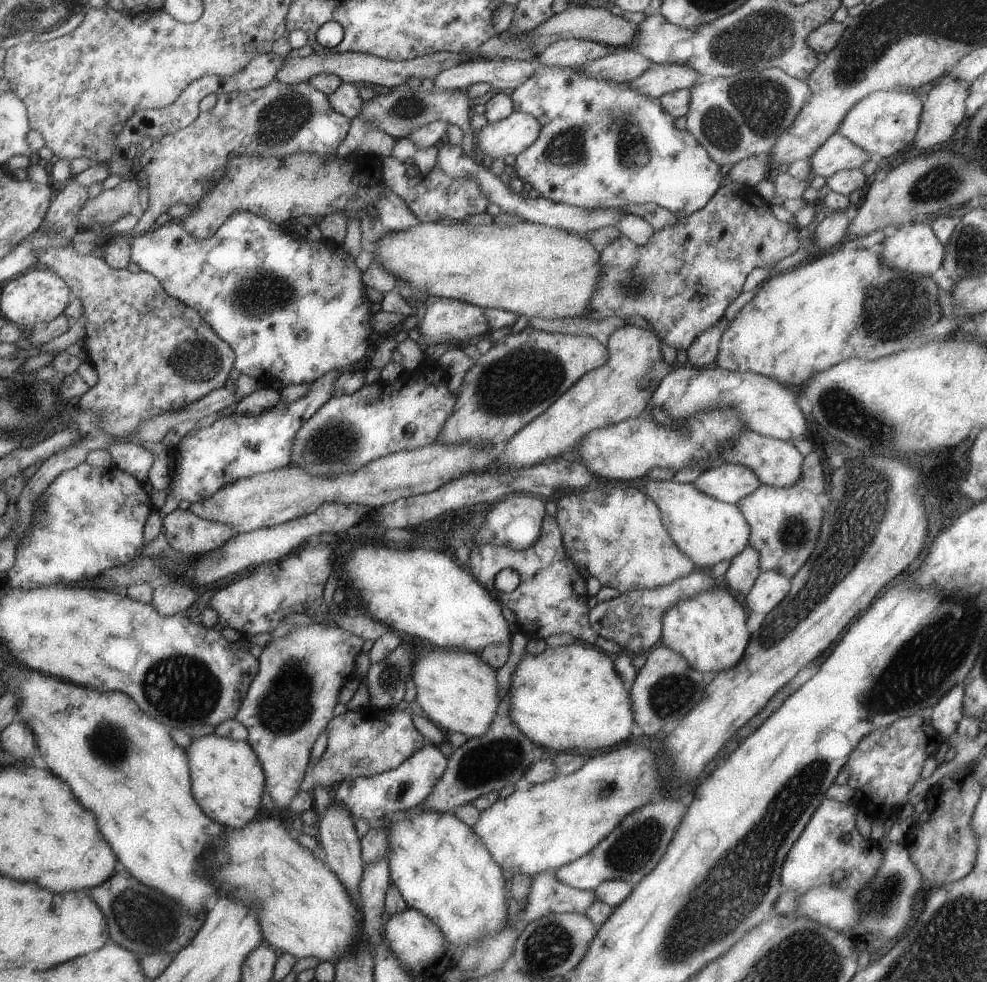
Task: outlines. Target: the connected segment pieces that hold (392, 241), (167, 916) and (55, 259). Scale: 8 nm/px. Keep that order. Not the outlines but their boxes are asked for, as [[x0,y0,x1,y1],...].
[[372,221,602,319],[90,870,207,954],[37,242,235,438]]

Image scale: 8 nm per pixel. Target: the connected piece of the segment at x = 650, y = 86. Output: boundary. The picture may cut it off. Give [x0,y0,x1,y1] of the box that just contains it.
[628,63,698,99]

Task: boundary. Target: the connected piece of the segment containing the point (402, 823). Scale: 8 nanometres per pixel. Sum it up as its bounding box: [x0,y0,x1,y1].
[384,809,508,948]

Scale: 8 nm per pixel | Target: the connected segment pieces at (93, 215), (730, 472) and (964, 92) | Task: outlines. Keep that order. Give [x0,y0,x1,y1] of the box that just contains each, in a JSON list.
[[78,180,141,229],[694,462,761,504],[912,80,969,148]]

